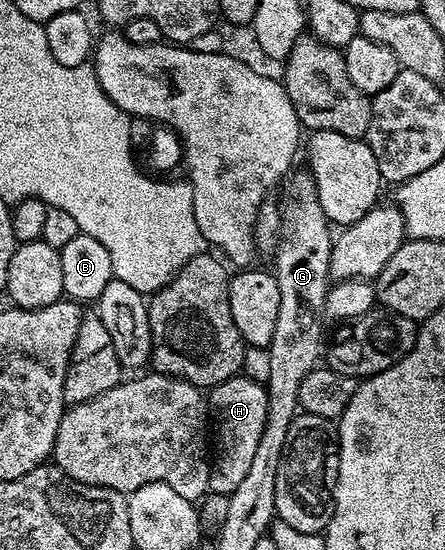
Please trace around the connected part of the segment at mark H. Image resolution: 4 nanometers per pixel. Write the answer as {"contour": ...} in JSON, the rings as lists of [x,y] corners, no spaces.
{"contour":[[[236,376],[221,384],[210,387],[209,414],[213,426],[219,429],[219,451],[214,451],[211,462],[211,479],[208,491],[215,496],[228,496],[237,484],[248,475],[257,444],[261,441],[263,425],[266,422],[267,387],[262,382],[246,376]]]}

